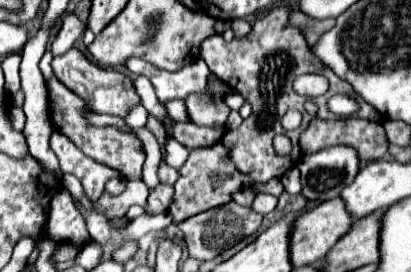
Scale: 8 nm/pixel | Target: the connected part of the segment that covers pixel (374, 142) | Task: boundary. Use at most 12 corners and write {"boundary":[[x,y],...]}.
{"boundary":[[312,118],[304,154],[352,146],[360,160],[388,152],[384,126],[362,118]]}

